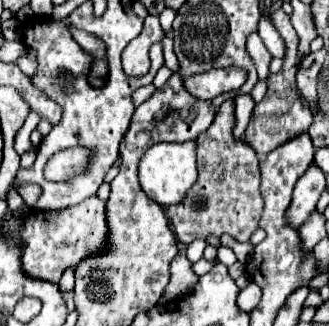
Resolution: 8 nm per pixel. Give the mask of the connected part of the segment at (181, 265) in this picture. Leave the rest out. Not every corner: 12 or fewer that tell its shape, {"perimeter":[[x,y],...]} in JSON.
{"perimeter":[[184,254],[170,264],[170,282],[159,304],[188,296],[198,276]]}

